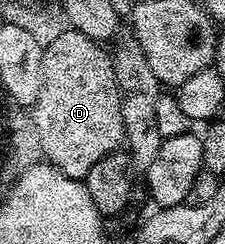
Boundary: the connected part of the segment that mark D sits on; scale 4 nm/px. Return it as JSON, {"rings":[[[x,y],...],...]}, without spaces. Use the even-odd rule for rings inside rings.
{"rings":[[[68,27],[53,42],[44,45],[42,59],[42,91],[31,110],[34,141],[43,160],[68,177],[83,179],[106,155],[117,152],[124,145],[122,103],[118,99],[118,83],[114,79],[111,52],[101,42],[94,41]]]}

